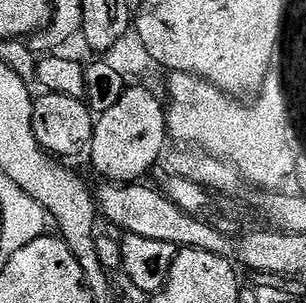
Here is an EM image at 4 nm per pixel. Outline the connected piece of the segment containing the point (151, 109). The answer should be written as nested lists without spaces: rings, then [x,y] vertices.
[[[125,88],[122,99],[118,99],[115,107],[110,107],[110,111],[99,114],[96,122],[96,130],[92,136],[92,147],[90,158],[92,165],[104,176],[103,180],[108,183],[136,183],[144,177],[156,165],[156,160],[164,153],[164,144],[170,141],[168,132],[168,118],[165,106],[146,89]]]

